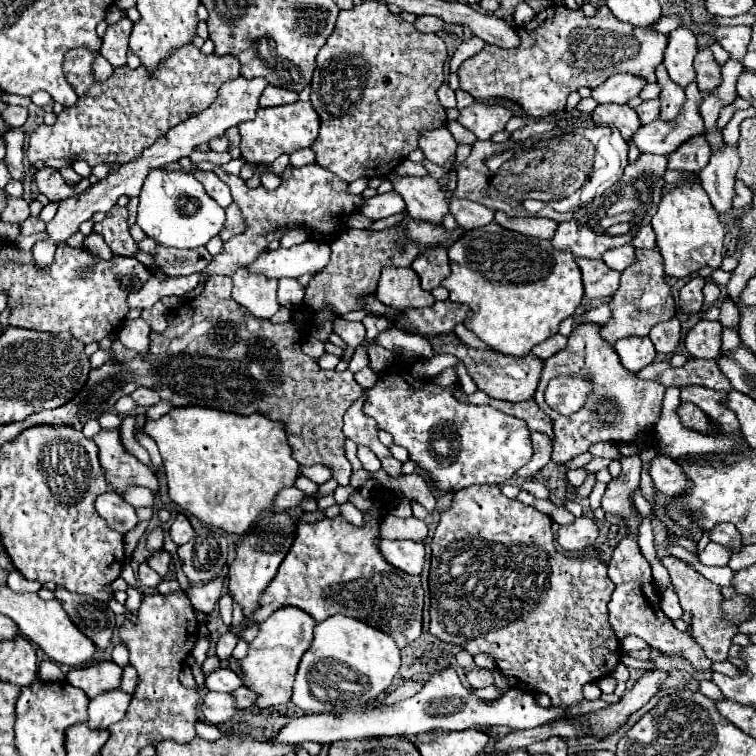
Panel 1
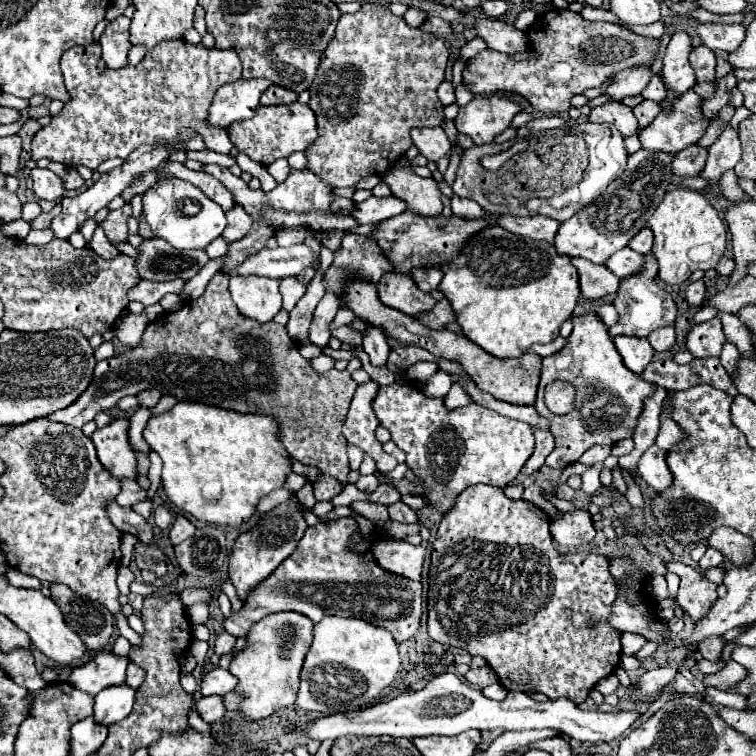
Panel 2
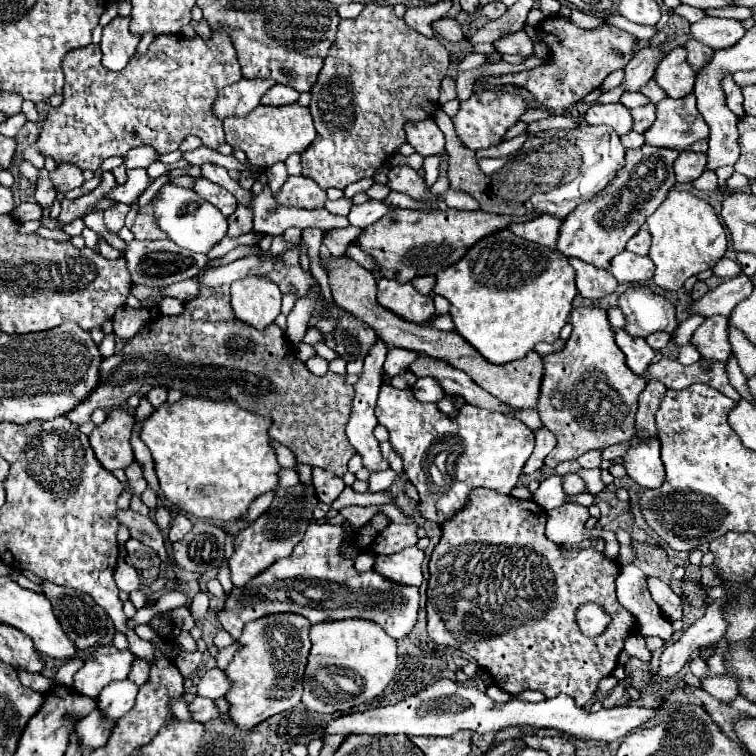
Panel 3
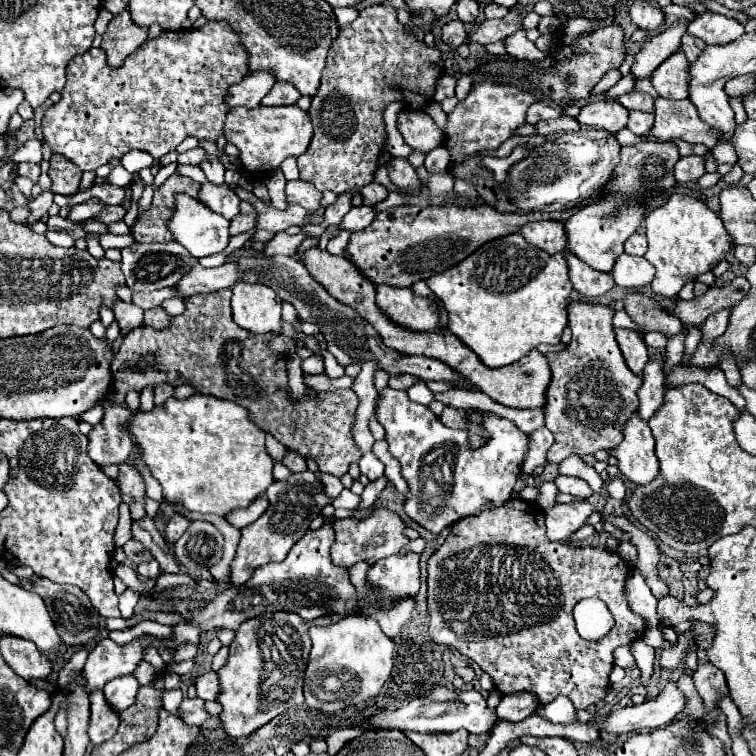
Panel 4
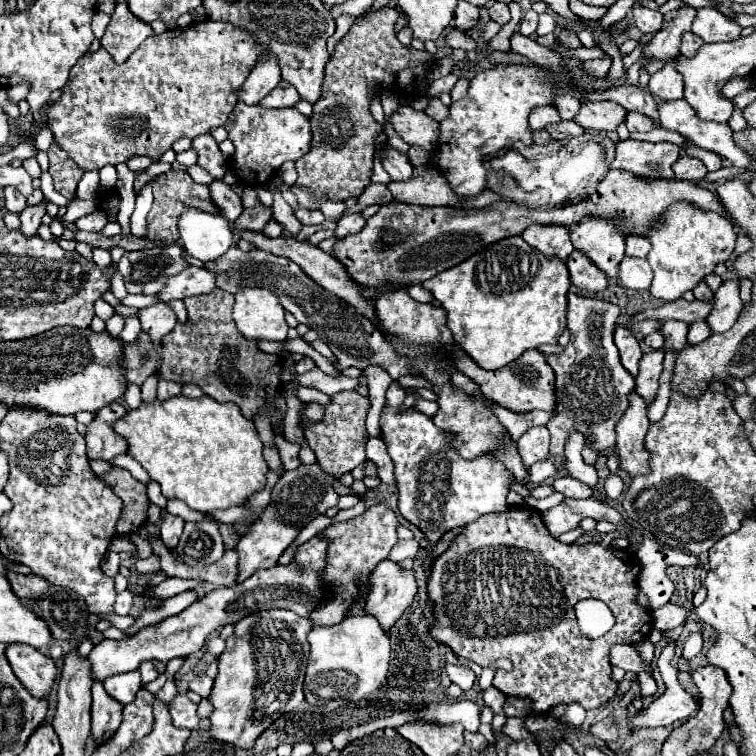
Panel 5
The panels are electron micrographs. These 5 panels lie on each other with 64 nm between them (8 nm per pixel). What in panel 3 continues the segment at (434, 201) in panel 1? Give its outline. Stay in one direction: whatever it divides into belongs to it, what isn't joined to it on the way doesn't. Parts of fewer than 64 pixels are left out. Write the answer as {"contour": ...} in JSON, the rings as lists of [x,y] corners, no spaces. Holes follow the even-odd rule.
{"contour":[[[406,164],[390,168],[388,186],[390,186],[390,190],[404,192],[404,194],[418,198],[418,200],[426,200],[428,210],[436,208],[436,202],[434,202],[430,190],[426,190],[426,182],[422,180],[422,176],[418,176],[418,172],[414,168],[408,168]]]}

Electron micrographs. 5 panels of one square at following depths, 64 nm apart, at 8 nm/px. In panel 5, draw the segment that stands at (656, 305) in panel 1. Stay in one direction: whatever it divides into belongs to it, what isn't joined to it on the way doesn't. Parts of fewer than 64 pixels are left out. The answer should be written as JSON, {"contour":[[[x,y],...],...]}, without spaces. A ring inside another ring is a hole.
{"contour":[[[666,320],[660,328],[664,340],[666,340],[666,348],[668,350],[674,350],[674,352],[680,352],[688,346],[688,340],[686,340],[686,334],[688,334],[688,324],[684,322],[678,322],[678,320]]]}

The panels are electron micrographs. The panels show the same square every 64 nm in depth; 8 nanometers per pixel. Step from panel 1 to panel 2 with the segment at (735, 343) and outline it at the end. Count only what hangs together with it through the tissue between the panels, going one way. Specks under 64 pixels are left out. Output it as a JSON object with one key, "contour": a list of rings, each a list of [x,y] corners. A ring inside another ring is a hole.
{"contour":[[[726,342],[724,350],[722,350],[722,356],[720,356],[720,362],[724,364],[724,368],[728,370],[730,376],[736,376],[736,362],[738,362],[738,358],[740,358],[740,352],[736,350],[736,346]]]}

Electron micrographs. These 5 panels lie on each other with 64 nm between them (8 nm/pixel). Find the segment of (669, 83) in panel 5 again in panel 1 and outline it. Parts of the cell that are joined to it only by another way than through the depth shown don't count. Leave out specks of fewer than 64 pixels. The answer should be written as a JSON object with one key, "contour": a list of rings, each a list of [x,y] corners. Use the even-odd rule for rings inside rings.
{"contour":[[[680,26],[670,32],[668,46],[664,52],[664,66],[668,70],[670,80],[682,88],[686,88],[690,82],[694,82],[692,60],[694,60],[696,52],[698,52],[696,36],[688,28]]]}

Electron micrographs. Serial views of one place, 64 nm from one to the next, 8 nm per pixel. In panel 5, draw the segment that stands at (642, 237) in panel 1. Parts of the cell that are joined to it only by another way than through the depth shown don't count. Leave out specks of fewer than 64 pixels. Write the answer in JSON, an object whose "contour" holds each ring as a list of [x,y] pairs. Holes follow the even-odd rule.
{"contour":[[[630,236],[626,238],[626,256],[634,258],[646,258],[650,252],[650,242],[642,236]]]}

